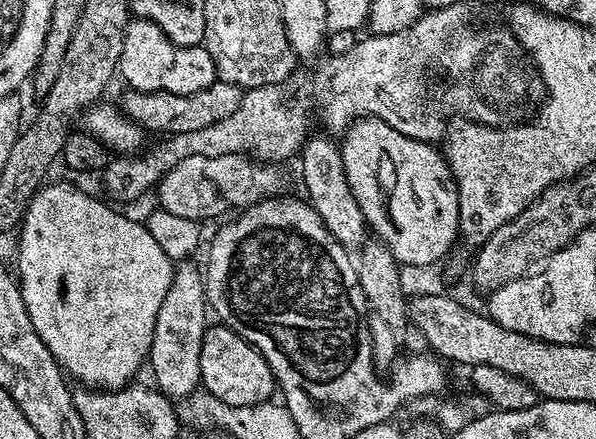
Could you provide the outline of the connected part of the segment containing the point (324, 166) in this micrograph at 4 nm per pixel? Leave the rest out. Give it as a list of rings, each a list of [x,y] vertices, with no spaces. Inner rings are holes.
[[[310,137],[299,151],[301,178],[305,181],[303,194],[323,220],[327,232],[331,232],[331,236],[335,236],[335,240],[339,240],[339,244],[346,250],[357,252],[367,237],[365,217],[355,200],[355,192],[351,192],[351,184],[347,184],[340,145],[332,137],[324,137]]]

